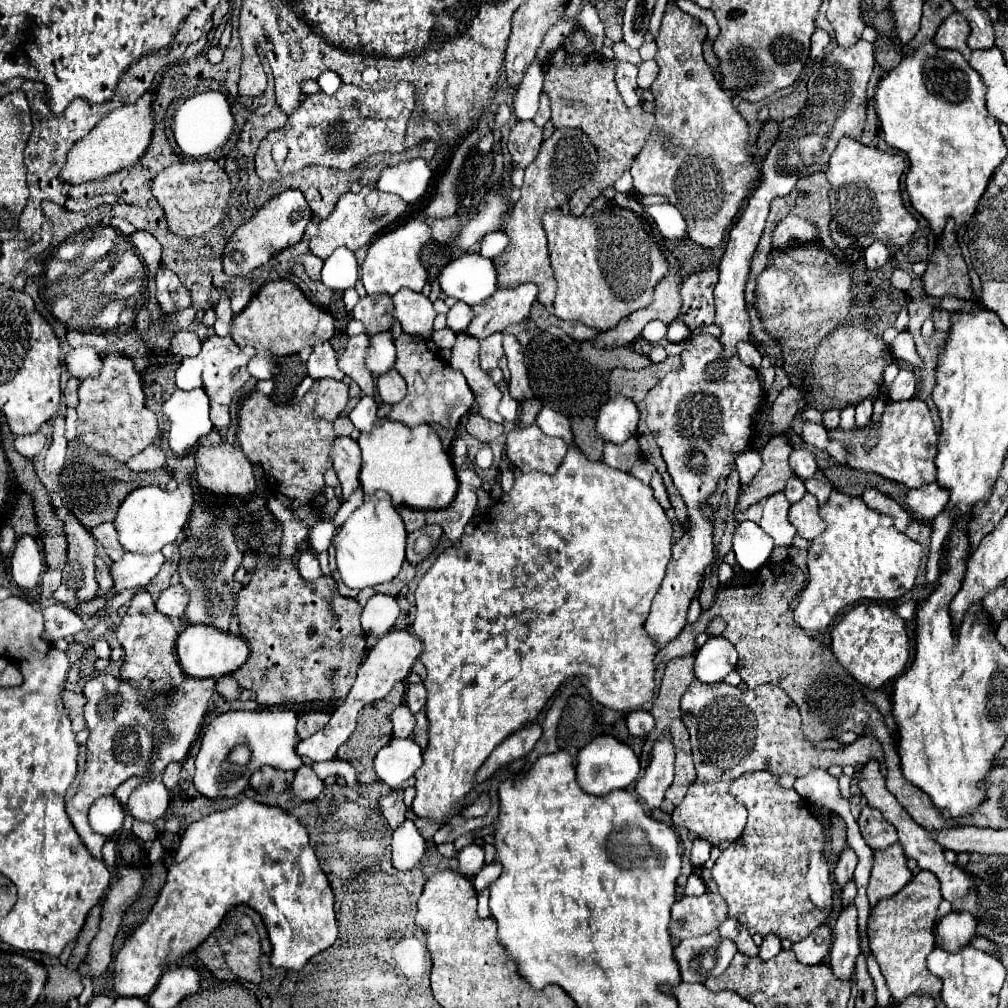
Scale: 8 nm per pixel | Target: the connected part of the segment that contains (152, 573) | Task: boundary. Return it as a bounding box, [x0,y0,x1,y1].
[111,552,165,594]

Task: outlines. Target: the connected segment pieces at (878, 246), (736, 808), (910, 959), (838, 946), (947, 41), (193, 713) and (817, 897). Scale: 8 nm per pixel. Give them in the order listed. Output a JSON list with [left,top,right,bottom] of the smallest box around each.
[[865,240,889,268],[671,680,884,846],[869,870,941,1002],[831,904,861,980],[935,12,971,58],[67,674,213,860],[807,852,833,910]]

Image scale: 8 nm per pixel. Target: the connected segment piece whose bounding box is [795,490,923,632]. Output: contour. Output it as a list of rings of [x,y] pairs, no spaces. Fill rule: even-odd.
[[[833,490],[827,504],[819,508],[819,516],[827,522],[827,528],[811,542],[807,560],[807,586],[801,592],[799,606],[795,608],[795,622],[803,630],[823,632],[833,622],[835,614],[839,614],[849,604],[855,604],[859,600],[899,600],[913,588],[921,566],[923,548],[909,536],[897,532],[889,516],[881,516],[875,510],[867,508],[861,498],[851,498],[837,490]]]

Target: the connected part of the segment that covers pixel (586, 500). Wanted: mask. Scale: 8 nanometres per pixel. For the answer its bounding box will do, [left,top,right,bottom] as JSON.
[413,406,673,822]

